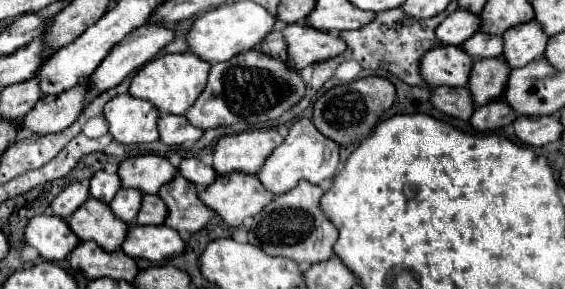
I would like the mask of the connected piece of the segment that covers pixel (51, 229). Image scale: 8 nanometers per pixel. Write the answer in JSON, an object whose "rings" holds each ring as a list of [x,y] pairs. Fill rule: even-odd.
{"rings":[[[37,215],[27,223],[25,243],[33,245],[47,261],[61,261],[81,243],[81,239],[69,229],[67,219],[59,215]]]}

